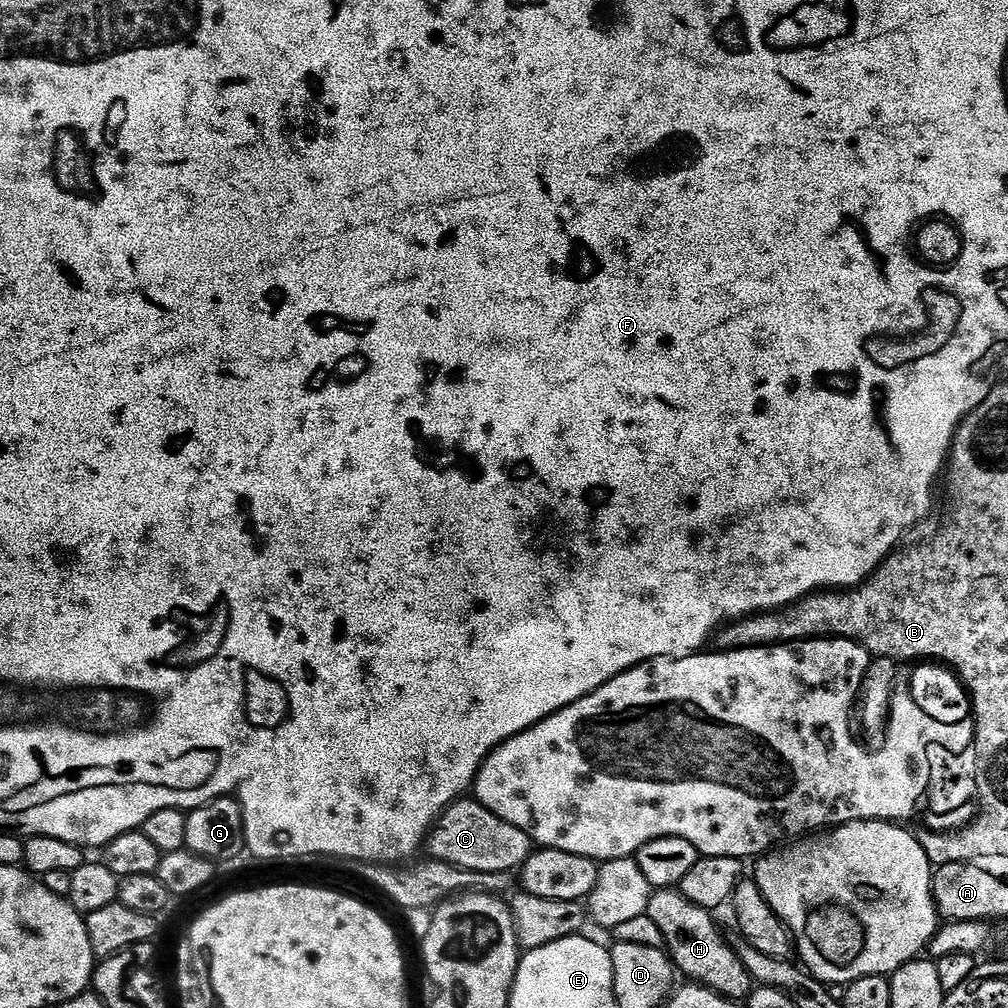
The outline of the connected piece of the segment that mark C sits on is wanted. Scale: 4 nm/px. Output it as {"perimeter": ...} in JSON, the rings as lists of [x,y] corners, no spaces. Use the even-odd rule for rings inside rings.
{"perimeter":[[[462,798],[444,813],[440,823],[431,833],[430,848],[431,844],[431,859],[441,860],[458,868],[464,868],[466,871],[476,872],[511,872],[524,865],[534,853],[534,841],[525,832],[518,830],[518,826],[498,818],[498,814],[482,806],[475,798]]]}

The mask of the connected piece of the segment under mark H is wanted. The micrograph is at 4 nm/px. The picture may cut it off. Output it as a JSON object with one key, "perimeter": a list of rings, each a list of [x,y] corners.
{"perimeter":[[[656,890],[653,891],[649,900],[649,908],[646,913],[650,918],[654,918],[654,922],[658,922],[658,928],[664,932],[664,939],[667,947],[670,949],[672,963],[676,965],[681,973],[688,975],[689,981],[697,984],[704,984],[708,988],[712,988],[715,992],[720,992],[730,1000],[737,1002],[747,1001],[748,997],[754,991],[754,981],[748,973],[747,966],[740,961],[740,957],[736,955],[736,949],[731,943],[724,941],[724,936],[720,933],[720,928],[716,925],[716,920],[711,911],[707,908],[695,904],[693,900],[684,896],[679,890]]]}

